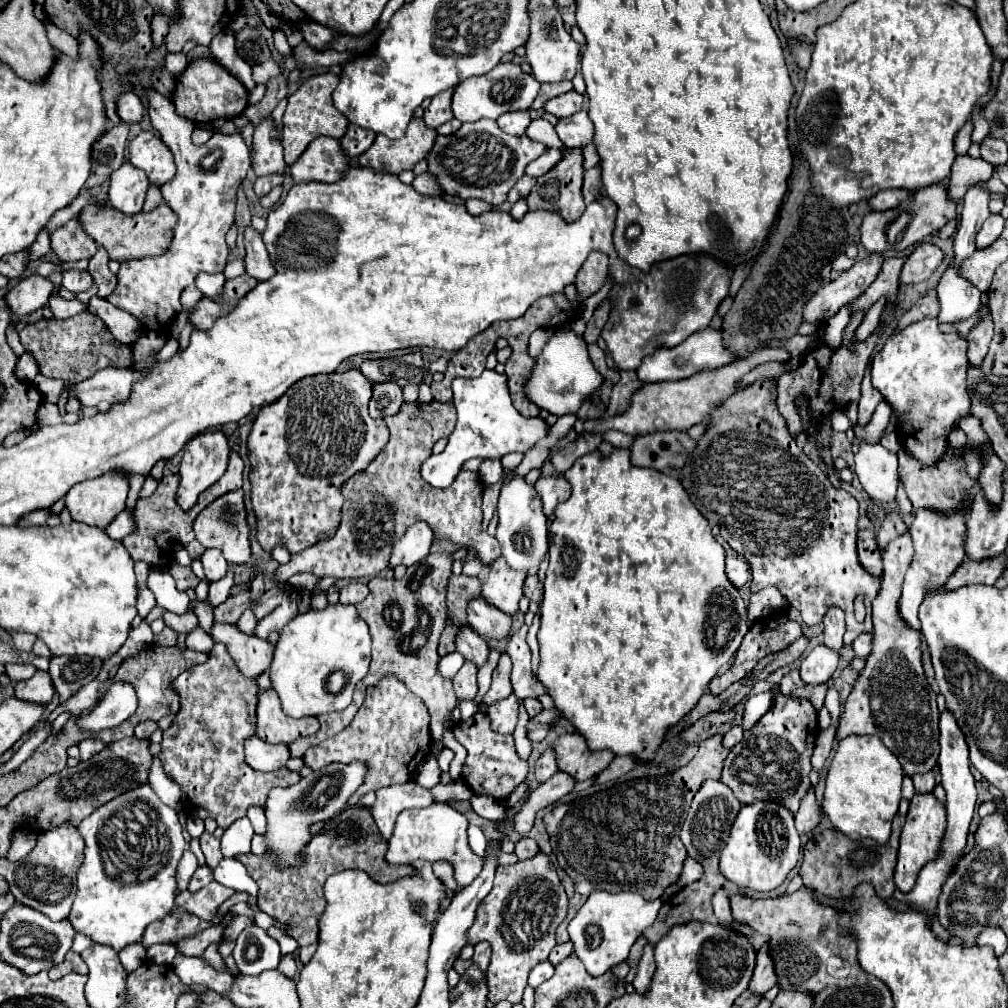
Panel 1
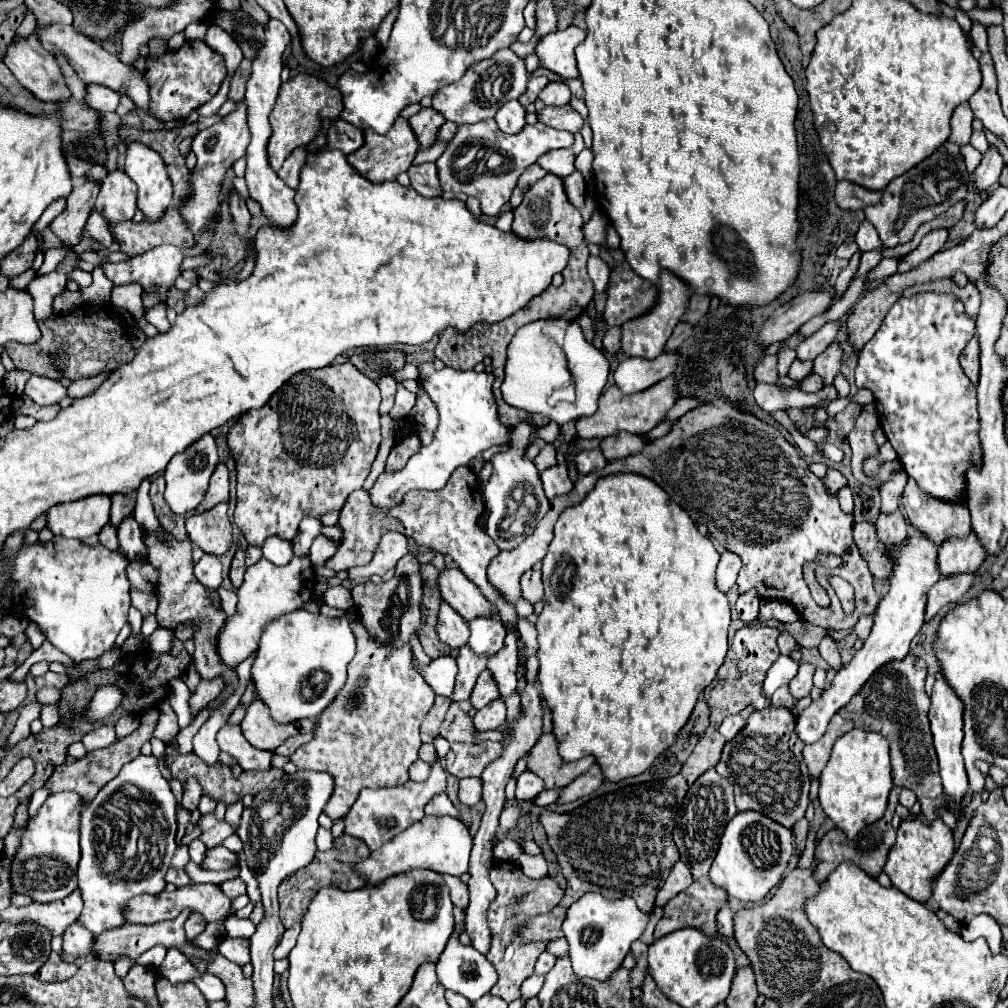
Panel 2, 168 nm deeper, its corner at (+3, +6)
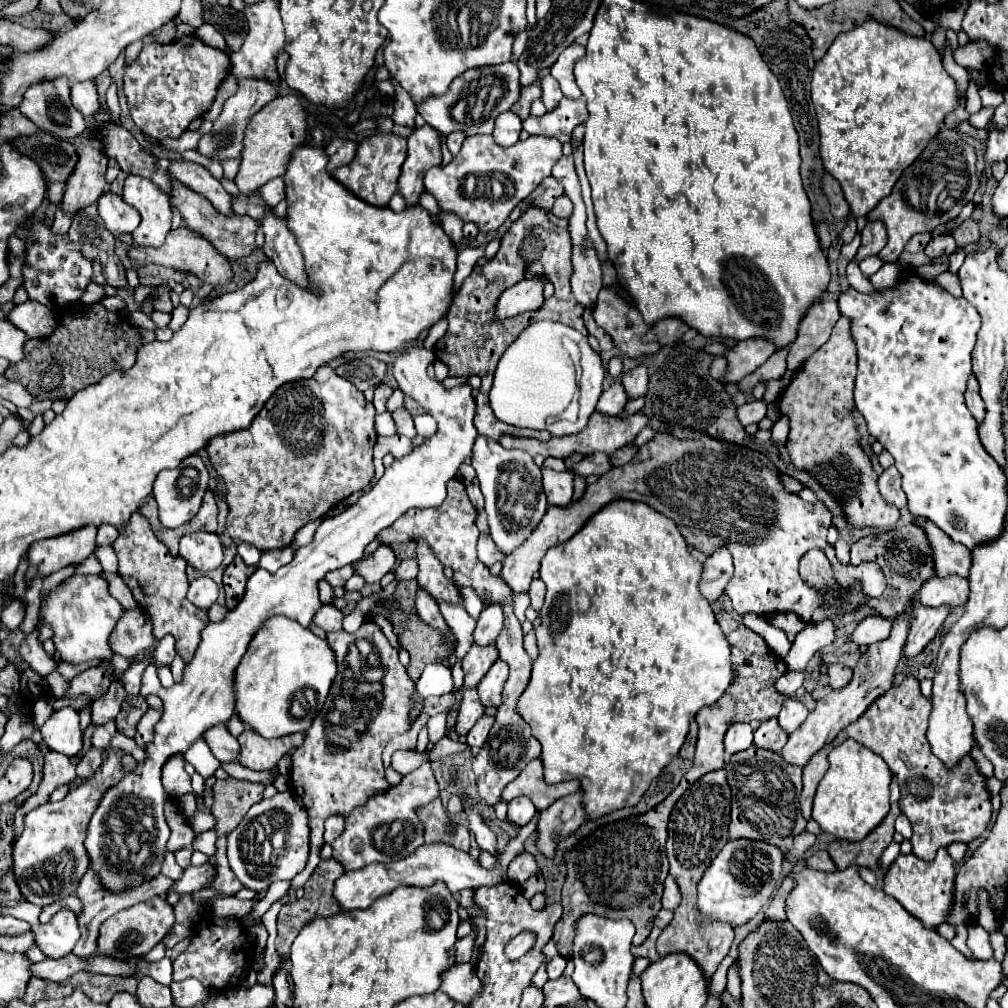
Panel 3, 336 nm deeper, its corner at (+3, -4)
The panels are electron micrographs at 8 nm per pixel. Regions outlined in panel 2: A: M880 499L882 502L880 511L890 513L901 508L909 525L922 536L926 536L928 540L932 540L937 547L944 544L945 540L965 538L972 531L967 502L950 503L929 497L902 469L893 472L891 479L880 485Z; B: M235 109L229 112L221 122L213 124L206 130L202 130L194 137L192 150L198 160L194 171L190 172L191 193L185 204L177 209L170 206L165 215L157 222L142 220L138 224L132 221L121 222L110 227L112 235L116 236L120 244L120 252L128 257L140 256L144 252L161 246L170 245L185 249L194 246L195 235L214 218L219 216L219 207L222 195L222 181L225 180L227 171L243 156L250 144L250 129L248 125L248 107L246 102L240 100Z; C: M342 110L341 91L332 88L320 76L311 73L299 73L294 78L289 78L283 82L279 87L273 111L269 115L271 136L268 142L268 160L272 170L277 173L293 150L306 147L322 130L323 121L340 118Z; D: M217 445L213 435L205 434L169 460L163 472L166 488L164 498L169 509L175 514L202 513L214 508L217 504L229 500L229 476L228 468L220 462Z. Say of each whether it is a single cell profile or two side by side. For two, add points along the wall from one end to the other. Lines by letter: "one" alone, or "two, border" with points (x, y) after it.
A: two, border (909, 477), (902, 491), (901, 507)
B: two, border (180, 209), (180, 215), (189, 225), (194, 235)
C: one
D: two, border (220, 462), (214, 467), (204, 496), (195, 508), (195, 511)

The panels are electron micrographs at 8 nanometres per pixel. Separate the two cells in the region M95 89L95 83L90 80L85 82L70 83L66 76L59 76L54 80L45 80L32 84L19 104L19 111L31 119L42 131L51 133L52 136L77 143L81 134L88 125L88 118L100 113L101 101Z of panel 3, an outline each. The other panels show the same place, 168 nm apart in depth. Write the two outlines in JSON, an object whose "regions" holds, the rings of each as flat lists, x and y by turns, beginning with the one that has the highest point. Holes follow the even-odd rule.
{"regions":[[[59,76,54,80,45,80,32,84,19,104,19,111,31,119,42,131,51,133,52,136,77,143,85,131,88,121,78,112,71,101,71,83,66,76]],[[90,80,71,84,71,101,78,112,81,112,84,118,88,120,100,113,101,101,99,94,95,89,95,83]]]}

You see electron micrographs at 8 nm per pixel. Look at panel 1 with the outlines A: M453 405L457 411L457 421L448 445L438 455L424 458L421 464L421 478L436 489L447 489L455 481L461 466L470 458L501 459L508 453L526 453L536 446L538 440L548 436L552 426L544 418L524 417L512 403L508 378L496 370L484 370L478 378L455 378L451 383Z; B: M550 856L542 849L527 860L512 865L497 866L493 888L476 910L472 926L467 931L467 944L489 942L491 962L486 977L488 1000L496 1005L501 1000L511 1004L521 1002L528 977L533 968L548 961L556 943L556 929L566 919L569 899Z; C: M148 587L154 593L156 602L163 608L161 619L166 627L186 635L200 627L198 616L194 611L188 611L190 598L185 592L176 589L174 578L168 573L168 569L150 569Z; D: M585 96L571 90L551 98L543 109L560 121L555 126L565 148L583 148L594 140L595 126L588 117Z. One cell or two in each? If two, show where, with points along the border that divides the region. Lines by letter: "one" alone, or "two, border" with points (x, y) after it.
A: one
B: one
C: two, border (163, 611), (172, 611), (177, 614), (188, 611)
D: two, border (586, 108), (582, 108), (559, 119)

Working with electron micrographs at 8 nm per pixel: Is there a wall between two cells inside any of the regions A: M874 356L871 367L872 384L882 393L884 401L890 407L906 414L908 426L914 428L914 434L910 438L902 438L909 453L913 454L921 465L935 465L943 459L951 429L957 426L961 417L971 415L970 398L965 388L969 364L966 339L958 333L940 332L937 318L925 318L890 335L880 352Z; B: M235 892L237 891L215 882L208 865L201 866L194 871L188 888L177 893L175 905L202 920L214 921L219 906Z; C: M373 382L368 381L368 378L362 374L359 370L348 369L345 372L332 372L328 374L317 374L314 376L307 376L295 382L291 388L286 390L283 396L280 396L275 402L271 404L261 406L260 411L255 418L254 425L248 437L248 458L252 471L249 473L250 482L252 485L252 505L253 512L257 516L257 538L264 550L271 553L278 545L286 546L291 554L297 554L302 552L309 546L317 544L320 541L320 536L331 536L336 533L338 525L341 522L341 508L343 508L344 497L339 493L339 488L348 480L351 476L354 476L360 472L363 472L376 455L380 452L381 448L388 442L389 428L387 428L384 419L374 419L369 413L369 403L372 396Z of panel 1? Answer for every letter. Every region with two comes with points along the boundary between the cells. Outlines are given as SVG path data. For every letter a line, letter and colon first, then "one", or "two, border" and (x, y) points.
A: one
B: two, border (213, 881), (195, 891), (186, 889)
C: one

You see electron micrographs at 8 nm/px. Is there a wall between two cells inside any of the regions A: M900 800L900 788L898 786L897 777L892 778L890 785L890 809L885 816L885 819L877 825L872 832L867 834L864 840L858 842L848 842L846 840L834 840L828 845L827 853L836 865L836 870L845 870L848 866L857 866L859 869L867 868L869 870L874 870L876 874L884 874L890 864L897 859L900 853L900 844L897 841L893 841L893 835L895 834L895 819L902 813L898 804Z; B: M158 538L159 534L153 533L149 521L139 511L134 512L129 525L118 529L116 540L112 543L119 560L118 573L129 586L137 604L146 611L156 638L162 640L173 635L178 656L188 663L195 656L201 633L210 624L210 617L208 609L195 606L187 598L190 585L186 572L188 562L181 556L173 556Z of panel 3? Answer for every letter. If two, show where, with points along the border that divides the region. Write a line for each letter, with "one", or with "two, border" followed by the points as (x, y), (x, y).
A: two, border (892, 841), (880, 855), (881, 873)
B: one

